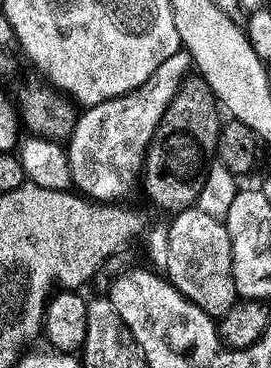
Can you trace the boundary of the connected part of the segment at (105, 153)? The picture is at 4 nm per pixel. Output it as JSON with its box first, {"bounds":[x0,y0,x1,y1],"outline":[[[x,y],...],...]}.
{"bounds":[66,52,193,204],"outline":[[[187,52],[170,56],[170,60],[166,60],[166,64],[162,64],[162,68],[158,68],[158,72],[154,72],[154,76],[150,76],[150,80],[146,80],[146,84],[142,84],[136,90],[131,90],[126,96],[85,109],[77,117],[76,127],[67,143],[66,151],[68,163],[72,169],[72,181],[75,189],[81,195],[101,204],[112,204],[123,199],[120,197],[123,196],[124,190],[135,188],[136,181],[141,181],[144,162],[148,158],[148,149],[152,143],[152,138],[162,124],[162,116],[166,116],[174,96],[184,85],[193,66],[192,57]]]}

